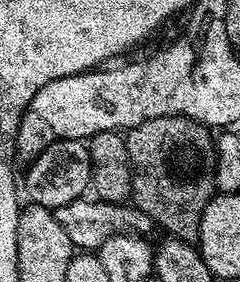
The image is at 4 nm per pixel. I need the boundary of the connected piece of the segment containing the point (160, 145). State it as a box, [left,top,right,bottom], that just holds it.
[125,116,216,243]

